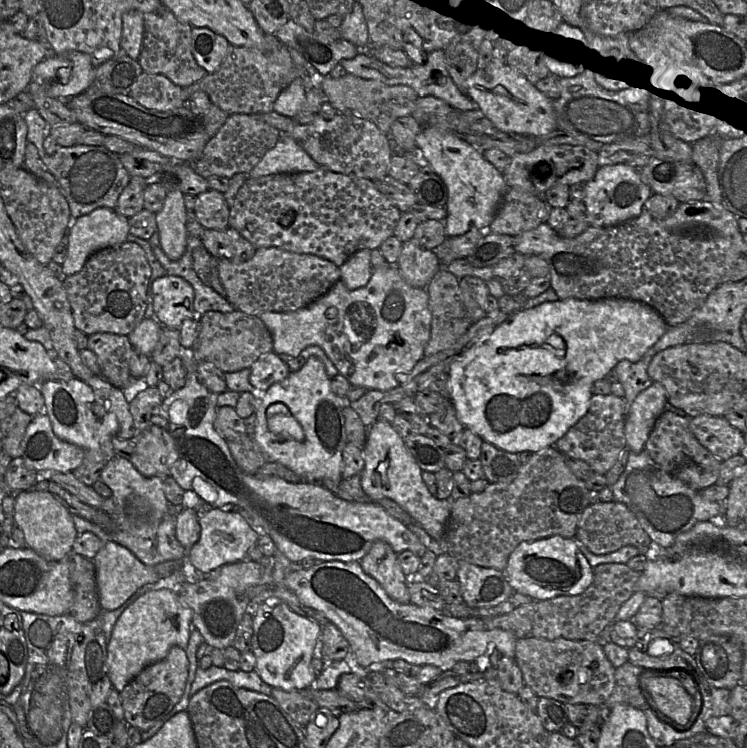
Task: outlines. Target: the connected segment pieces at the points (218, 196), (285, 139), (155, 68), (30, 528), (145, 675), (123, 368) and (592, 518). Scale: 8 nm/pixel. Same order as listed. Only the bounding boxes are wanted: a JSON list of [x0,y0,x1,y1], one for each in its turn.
[[194,189,229,230],[249,134,320,177],[138,9,208,88],[14,489,78,561],[119,647,189,732],[87,333,134,389],[575,501,651,555]]

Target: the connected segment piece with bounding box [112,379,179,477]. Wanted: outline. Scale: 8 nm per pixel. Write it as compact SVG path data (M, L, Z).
M143 379L143 389L129 403L137 434L132 438L123 439L117 436L112 438L115 455L129 459L136 469L144 476L169 476L170 467L179 458L174 439L166 428L166 420L162 415L164 398L157 387L147 386Z

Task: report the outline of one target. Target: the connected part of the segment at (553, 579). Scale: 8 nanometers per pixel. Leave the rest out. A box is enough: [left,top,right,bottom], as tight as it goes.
[502,535,594,601]

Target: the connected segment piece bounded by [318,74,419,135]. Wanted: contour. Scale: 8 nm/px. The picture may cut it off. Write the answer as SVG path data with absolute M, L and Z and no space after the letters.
M350 74L339 79L330 76L320 78L318 85L337 112L349 112L369 120L386 135L390 133L391 124L397 118L412 114L419 99L417 93L410 87L387 86L377 80L365 80Z

